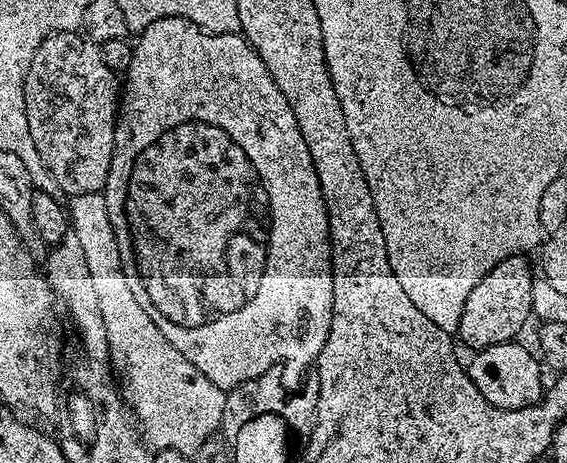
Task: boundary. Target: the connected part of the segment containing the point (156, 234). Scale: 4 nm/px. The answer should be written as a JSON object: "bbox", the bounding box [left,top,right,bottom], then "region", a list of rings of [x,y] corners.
{"bbox":[104,17,334,391],"region":[[[165,17],[152,23],[144,32],[137,34],[130,70],[124,75],[124,92],[120,97],[118,126],[116,127],[114,150],[112,151],[112,167],[108,173],[108,183],[104,192],[108,203],[108,217],[112,219],[112,227],[116,231],[116,243],[120,251],[122,267],[132,278],[134,294],[140,307],[144,307],[144,311],[148,311],[148,319],[152,319],[152,323],[156,323],[156,327],[160,327],[160,331],[164,331],[164,337],[168,339],[168,343],[172,343],[172,347],[176,347],[176,351],[183,353],[213,385],[218,386],[223,391],[229,391],[246,381],[254,381],[266,372],[287,363],[306,367],[309,361],[310,364],[317,362],[318,356],[321,355],[326,346],[334,318],[334,258],[330,240],[330,212],[326,210],[326,200],[322,194],[320,179],[316,175],[314,160],[308,151],[308,143],[304,143],[304,135],[300,131],[296,115],[292,111],[288,99],[280,91],[280,87],[276,87],[276,83],[272,79],[268,67],[260,59],[257,49],[246,40],[245,36],[238,33],[208,33],[199,25],[193,25],[192,22],[183,17]]]}

